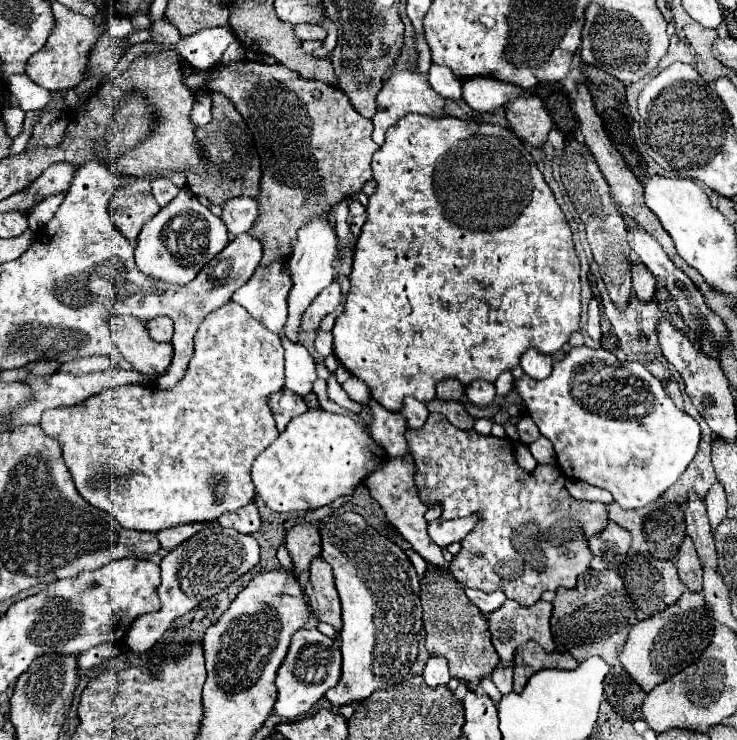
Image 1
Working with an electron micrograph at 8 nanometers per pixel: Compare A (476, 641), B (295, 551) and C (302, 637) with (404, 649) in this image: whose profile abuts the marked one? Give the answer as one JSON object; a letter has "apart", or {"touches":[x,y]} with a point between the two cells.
{"A":{"touches":[420,602]},"B":{"touches":[319,538]},"C":{"touches":[340,668]}}

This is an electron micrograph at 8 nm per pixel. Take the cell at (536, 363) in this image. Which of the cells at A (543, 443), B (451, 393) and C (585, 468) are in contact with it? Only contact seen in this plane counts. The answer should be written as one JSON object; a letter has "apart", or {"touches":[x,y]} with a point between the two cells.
{"A":"apart","B":"apart","C":{"touches":[543,378]}}

